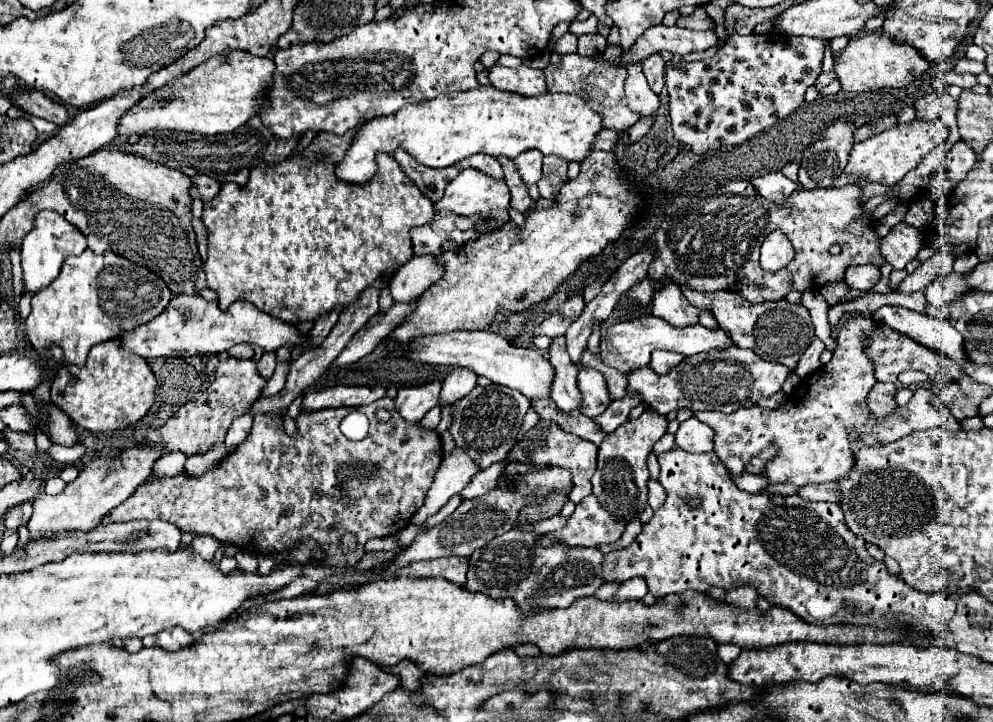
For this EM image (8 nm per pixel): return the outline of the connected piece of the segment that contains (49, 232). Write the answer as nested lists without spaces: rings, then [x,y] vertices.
[[[40,212],[34,230],[28,232],[22,242],[24,292],[38,292],[38,290],[46,288],[58,276],[64,258],[70,254],[78,256],[86,248],[88,248],[88,240],[76,226],[72,226],[68,220],[64,220],[56,212]]]

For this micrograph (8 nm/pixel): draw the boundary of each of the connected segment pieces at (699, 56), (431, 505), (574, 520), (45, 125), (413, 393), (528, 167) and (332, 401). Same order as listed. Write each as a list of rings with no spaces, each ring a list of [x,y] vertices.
[[[722,38],[716,42],[716,46],[712,46],[712,48],[709,48],[708,50],[704,52],[696,52],[696,53],[690,53],[683,56],[683,60],[685,62],[691,62],[691,61],[698,61],[698,60],[708,60],[708,58],[712,58],[714,54],[718,51],[718,48],[722,46]]]
[[[452,448],[450,456],[446,456],[434,476],[434,482],[426,494],[424,506],[412,518],[412,524],[422,526],[430,516],[438,514],[440,508],[458,492],[462,492],[470,480],[480,472],[480,466],[466,456],[462,448]]]
[[[586,496],[574,510],[574,514],[568,518],[568,524],[554,532],[542,536],[542,544],[554,544],[554,540],[562,540],[570,546],[596,546],[596,544],[614,544],[624,532],[624,522],[616,520],[608,510],[604,510],[596,496]]]
[[[24,114],[24,116],[20,116],[20,118],[32,122],[32,126],[41,134],[54,135],[59,130],[59,127],[55,124],[32,115]]]
[[[440,380],[408,388],[404,386],[398,390],[398,396],[394,398],[396,410],[404,420],[420,422],[430,408],[440,404],[440,388],[442,388]]]
[[[526,150],[526,152],[522,152],[522,156],[514,158],[514,164],[526,186],[532,186],[538,182],[538,176],[542,172],[542,154],[540,152]]]
[[[334,386],[324,390],[308,390],[304,394],[304,410],[322,410],[338,406],[362,406],[386,396],[384,386]]]

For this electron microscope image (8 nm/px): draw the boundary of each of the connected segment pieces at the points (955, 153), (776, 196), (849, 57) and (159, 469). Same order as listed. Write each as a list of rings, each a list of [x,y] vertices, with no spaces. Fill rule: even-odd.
[[[964,140],[956,142],[956,144],[952,146],[952,150],[948,152],[946,162],[944,162],[948,178],[954,180],[954,182],[964,180],[966,174],[970,172],[970,168],[974,166],[974,160],[976,160],[976,152],[974,152]]]
[[[768,172],[764,176],[752,178],[750,182],[760,196],[764,196],[770,202],[778,202],[778,204],[782,200],[786,200],[786,196],[790,196],[792,192],[796,192],[800,188],[796,182],[786,178],[782,172]]]
[[[884,30],[868,32],[864,36],[854,36],[840,58],[834,62],[834,72],[848,92],[866,92],[880,88],[902,88],[910,84],[916,76],[928,70],[928,60],[916,52],[910,44],[898,44]]]
[[[168,452],[164,454],[158,464],[154,466],[152,470],[152,476],[176,476],[176,472],[182,472],[184,470],[184,462],[188,460],[188,454],[184,452]]]

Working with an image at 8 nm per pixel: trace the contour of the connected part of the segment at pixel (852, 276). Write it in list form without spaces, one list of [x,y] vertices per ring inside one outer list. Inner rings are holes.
[[[872,264],[850,266],[846,270],[846,276],[844,276],[844,282],[848,284],[848,288],[860,290],[860,292],[868,292],[878,280],[880,280],[880,270],[874,268]]]

